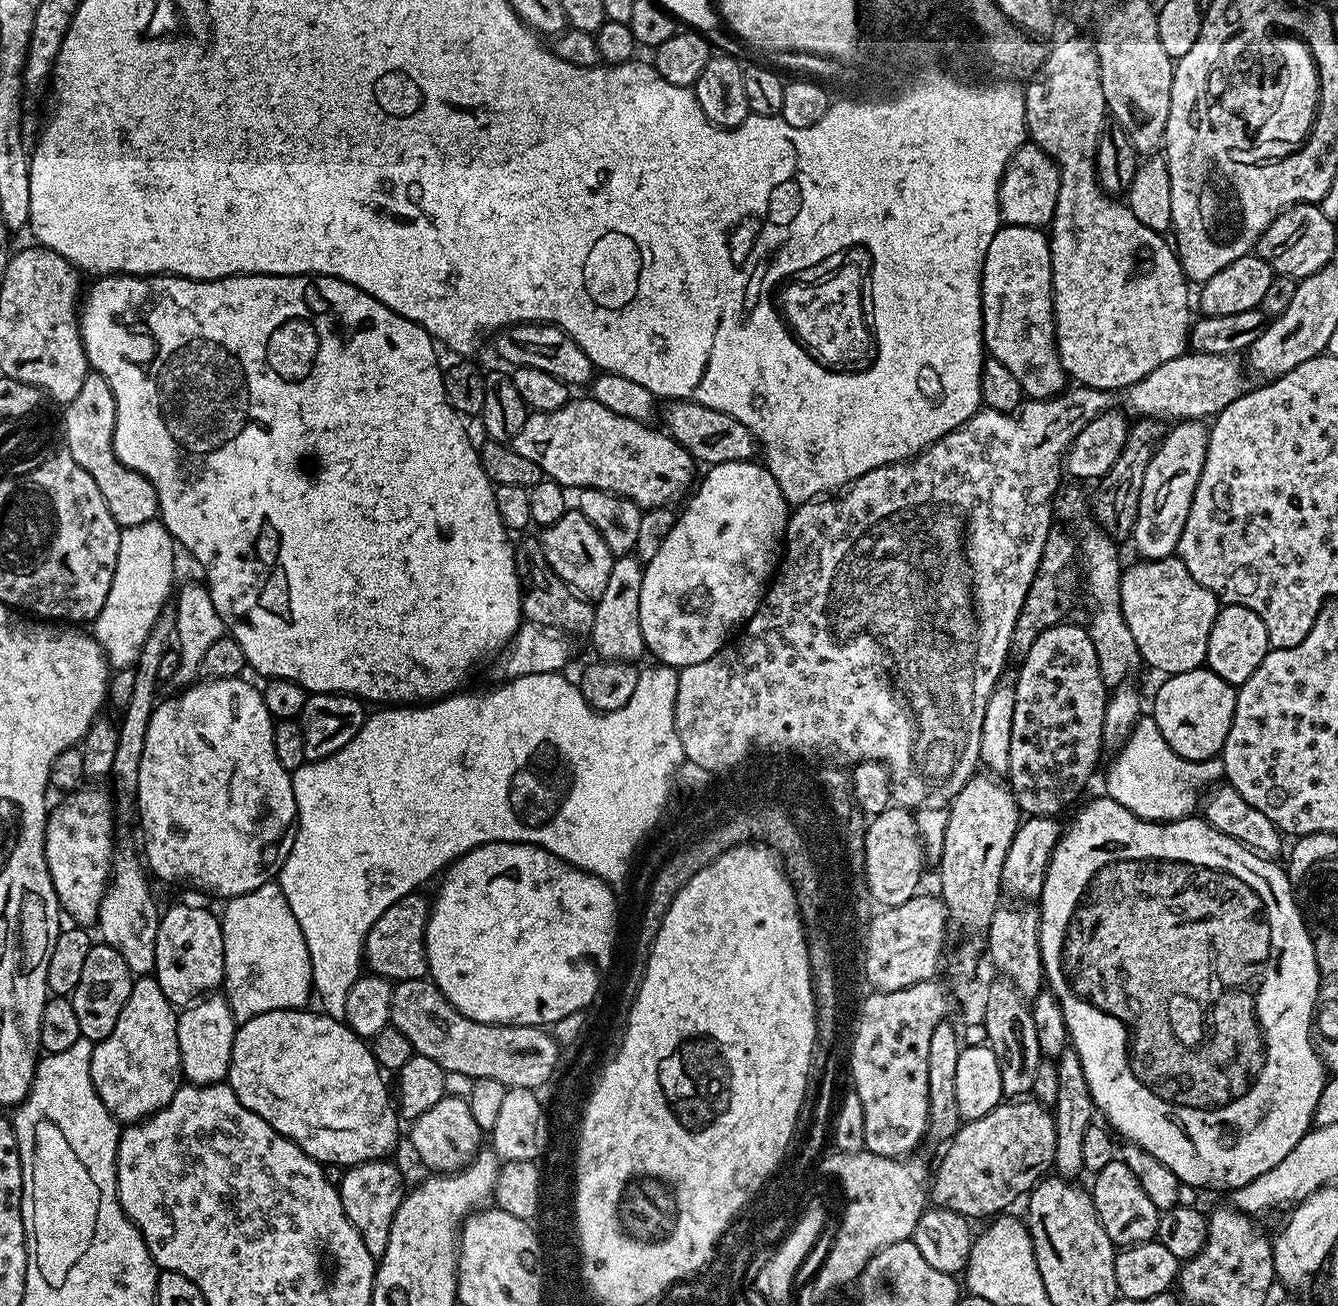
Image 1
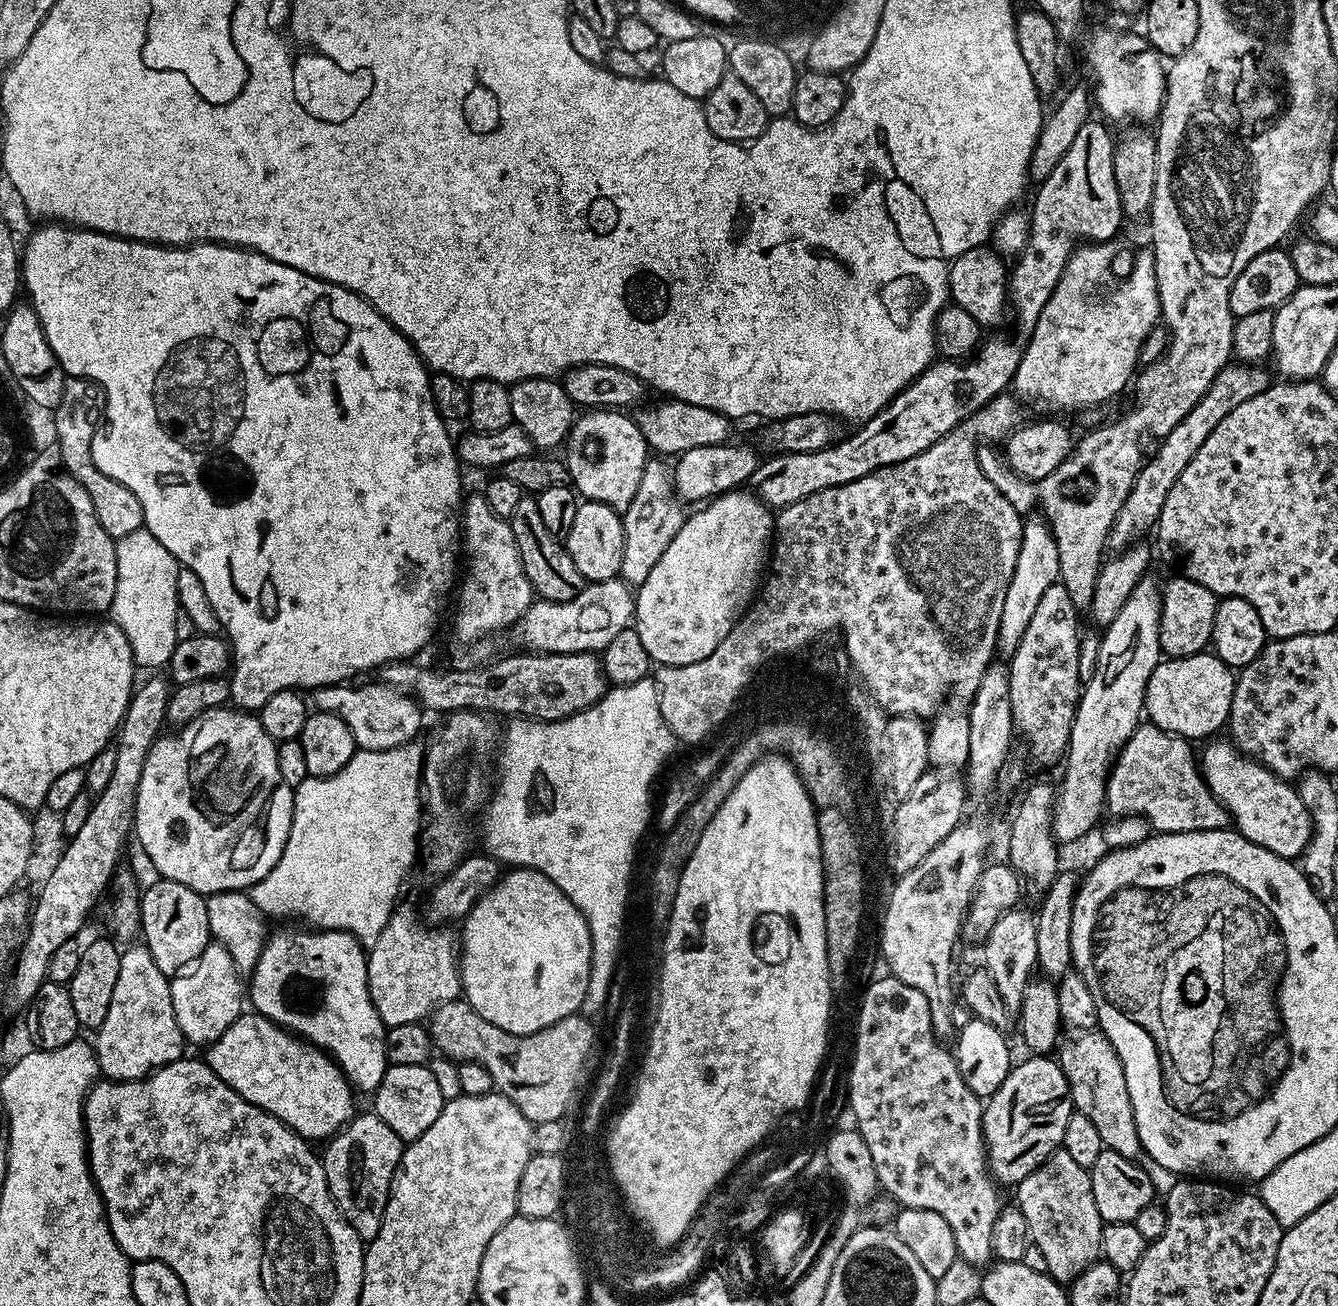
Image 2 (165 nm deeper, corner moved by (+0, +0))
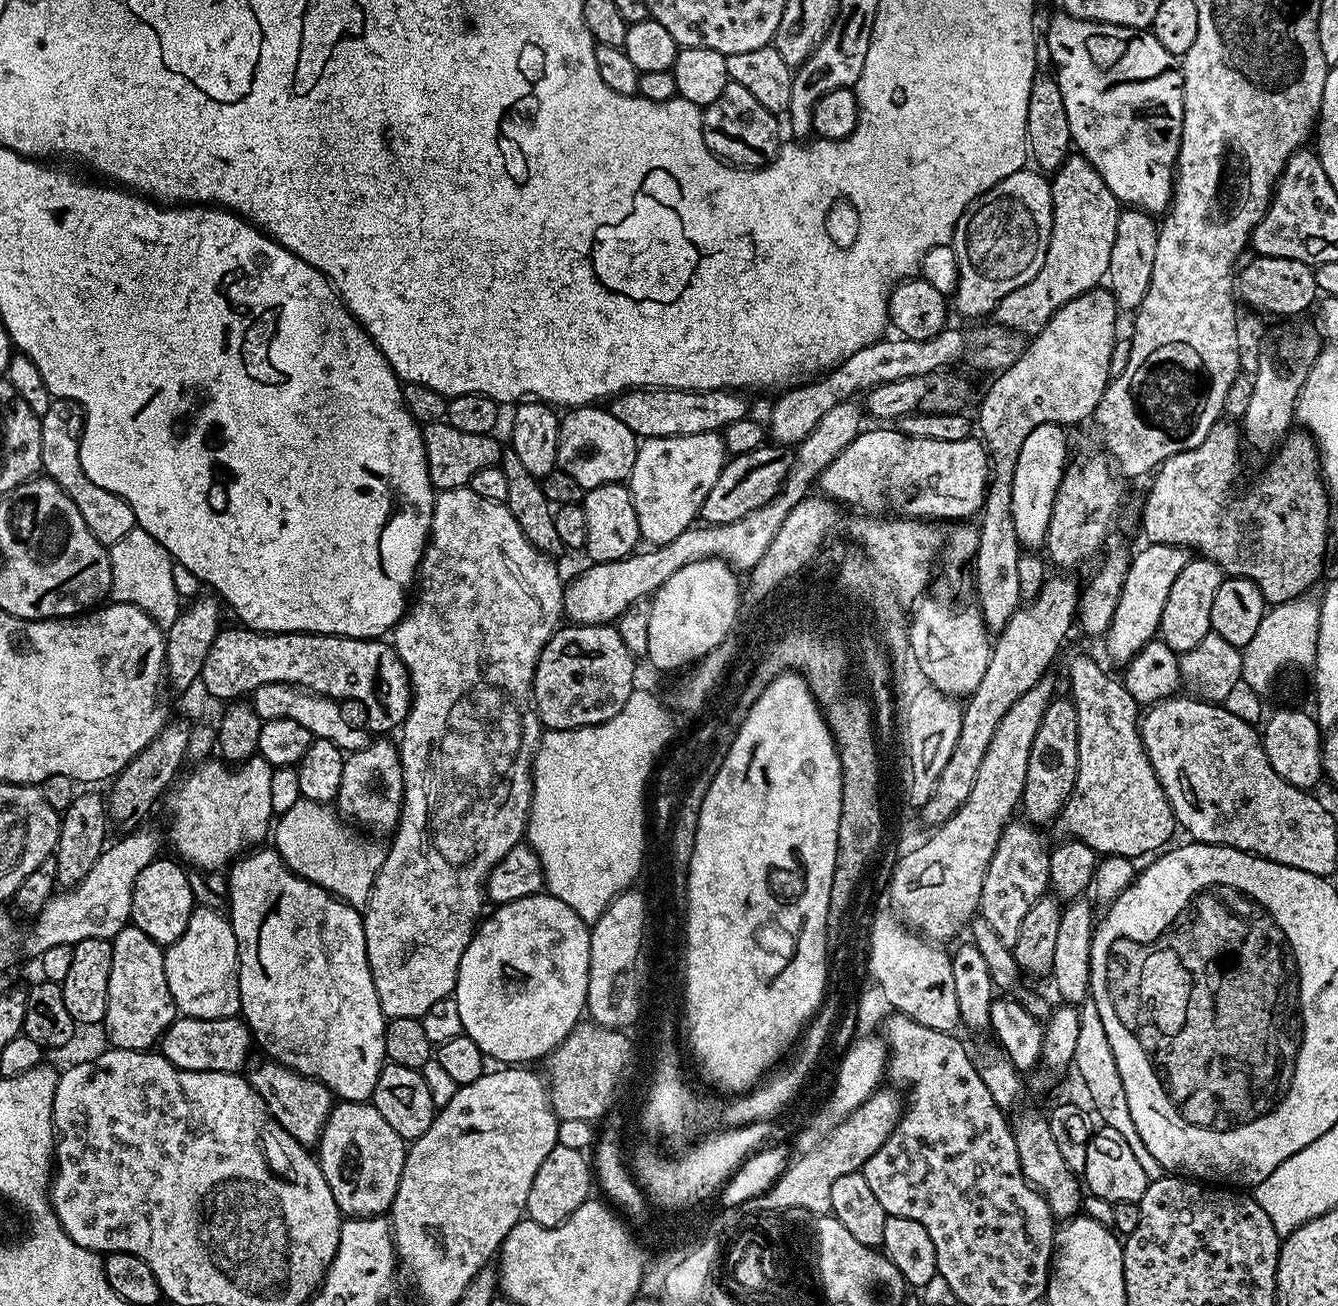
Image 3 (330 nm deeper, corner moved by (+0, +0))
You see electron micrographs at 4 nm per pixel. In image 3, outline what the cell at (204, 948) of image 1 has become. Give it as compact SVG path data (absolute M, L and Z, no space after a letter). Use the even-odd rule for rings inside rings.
M164 859L152 860L150 866L146 866L142 874L138 874L132 890L131 918L131 923L138 930L142 930L142 934L146 934L155 944L161 946L173 944L184 933L194 907L192 887L188 881L189 873L183 872L175 859Z

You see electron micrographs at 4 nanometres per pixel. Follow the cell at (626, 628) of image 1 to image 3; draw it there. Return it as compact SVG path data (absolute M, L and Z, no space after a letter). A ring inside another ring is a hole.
M703 432L685 436L667 436L666 438L641 439L636 449L634 470L626 483L634 498L634 510L638 514L638 526L641 537L649 545L674 542L678 534L697 523L700 508L710 494L710 486L718 482L718 474L726 463L726 440L720 432Z

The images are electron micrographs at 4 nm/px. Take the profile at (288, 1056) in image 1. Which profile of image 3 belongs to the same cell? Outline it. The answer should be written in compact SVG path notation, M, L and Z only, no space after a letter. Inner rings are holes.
M180 1016L176 1019L164 1031L158 1045L160 1055L166 1057L181 1072L239 1073L249 1063L248 1051L251 1048L254 1048L252 1033L249 1032L243 1019L194 1018L193 1016Z

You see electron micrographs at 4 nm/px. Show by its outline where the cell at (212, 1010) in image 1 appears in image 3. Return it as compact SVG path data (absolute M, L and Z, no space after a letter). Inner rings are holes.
M203 906L193 907L184 933L164 948L166 986L170 986L172 1000L180 1016L194 1018L233 1018L240 1012L240 970L238 950L232 922L223 911Z

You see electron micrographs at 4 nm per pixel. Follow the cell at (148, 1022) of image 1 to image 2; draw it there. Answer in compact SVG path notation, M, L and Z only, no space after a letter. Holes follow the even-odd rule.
M133 943L121 951L118 982L114 982L110 1010L106 1010L106 1022L102 1022L102 1026L95 1029L94 1036L96 1067L110 1080L141 1080L185 1055L186 1041L178 1026L178 1018L174 1018L169 977L162 970L158 970L158 962L154 962L150 950L143 943Z

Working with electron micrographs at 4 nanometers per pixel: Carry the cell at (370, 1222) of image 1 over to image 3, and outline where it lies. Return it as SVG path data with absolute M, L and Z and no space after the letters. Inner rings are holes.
M350 1100L333 1107L320 1136L318 1163L345 1217L384 1216L391 1209L402 1178L405 1151L406 1141L371 1102Z

